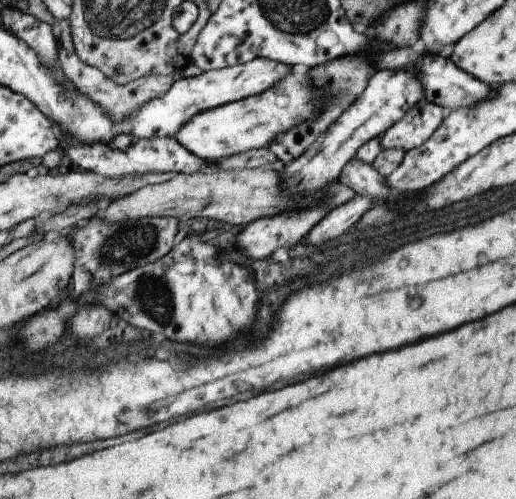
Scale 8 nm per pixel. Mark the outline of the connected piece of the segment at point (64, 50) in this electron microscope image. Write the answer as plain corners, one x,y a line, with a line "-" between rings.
54,19
51,30
58,46
59,64
66,77
72,81
78,92
88,96
96,105
99,105
111,117
113,122
124,121
125,118
136,114
142,104
145,104
152,98
164,95
174,82
182,79
182,75
179,72
167,76
157,76
152,73
149,76
132,80
130,83
125,83
124,85
114,83
114,81
106,77
97,67
85,64
78,57
73,47
71,27
68,19

